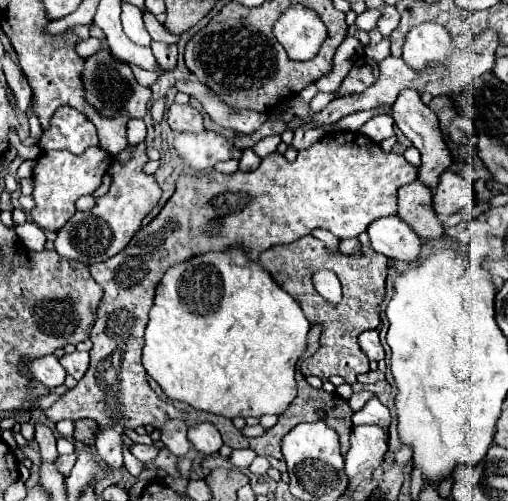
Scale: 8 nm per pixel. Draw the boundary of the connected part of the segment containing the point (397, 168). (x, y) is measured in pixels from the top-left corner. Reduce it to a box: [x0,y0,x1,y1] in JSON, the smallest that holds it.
[44,131,418,469]

